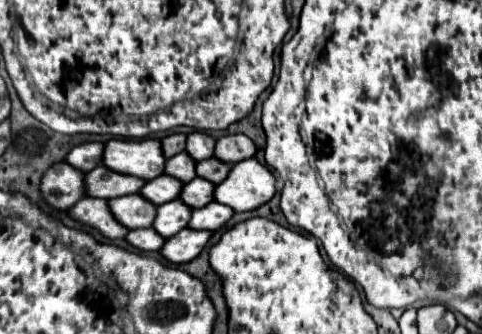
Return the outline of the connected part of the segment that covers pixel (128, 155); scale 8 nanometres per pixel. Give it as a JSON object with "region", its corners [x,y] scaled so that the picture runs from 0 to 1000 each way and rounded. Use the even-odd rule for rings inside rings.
{"region":[[[232,416],[232,422],[220,428],[212,488],[232,512],[261,518],[261,524],[282,524],[282,530],[303,536],[303,542],[324,536],[344,506],[344,470],[336,464],[332,416]]]}

